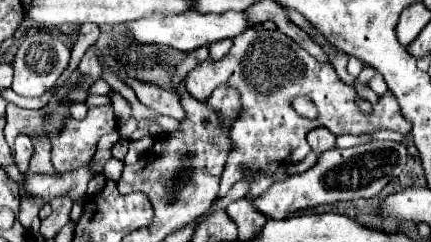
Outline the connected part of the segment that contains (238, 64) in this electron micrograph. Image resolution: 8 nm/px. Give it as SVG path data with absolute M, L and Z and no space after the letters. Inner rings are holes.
M249 28L235 38L231 50L221 60L207 58L185 78L187 92L199 102L205 102L219 86L235 88L241 98L241 112L229 134L231 150L221 176L219 198L225 196L239 180L251 180L249 198L257 198L271 188L271 184L287 180L291 176L289 166L303 162L309 152L305 136L313 128L325 126L335 136L375 134L379 130L409 134L411 130L411 124L401 118L399 104L391 92L381 96L371 114L363 114L353 102L355 90L339 80L335 68L331 64L319 64L307 50L303 50L281 30ZM297 96L311 98L319 112L315 120L303 118L293 110L291 102Z

